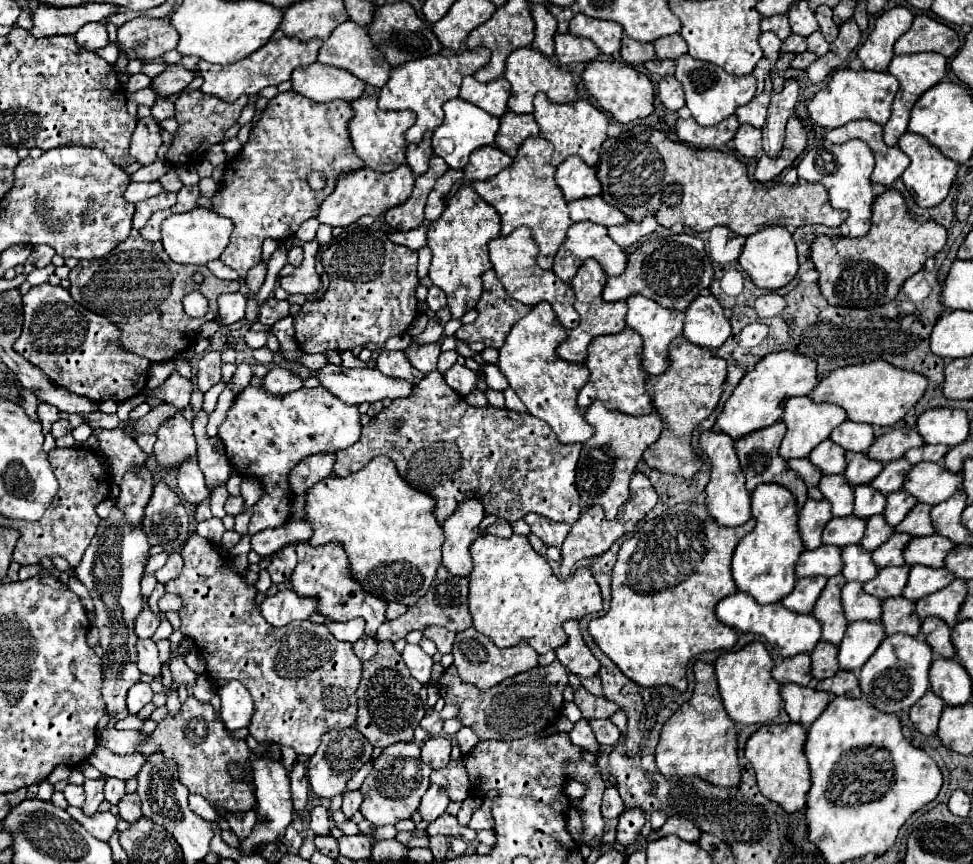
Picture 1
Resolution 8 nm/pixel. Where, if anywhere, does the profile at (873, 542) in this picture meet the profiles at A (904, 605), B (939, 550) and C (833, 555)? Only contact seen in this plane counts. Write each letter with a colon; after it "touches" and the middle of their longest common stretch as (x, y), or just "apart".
A: apart
B: apart
C: apart

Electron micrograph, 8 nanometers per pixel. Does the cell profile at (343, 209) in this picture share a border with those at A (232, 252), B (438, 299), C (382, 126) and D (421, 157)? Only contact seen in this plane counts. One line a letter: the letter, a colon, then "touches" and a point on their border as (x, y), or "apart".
A: touches (335, 185)
B: apart
C: touches (384, 172)
D: touches (411, 169)

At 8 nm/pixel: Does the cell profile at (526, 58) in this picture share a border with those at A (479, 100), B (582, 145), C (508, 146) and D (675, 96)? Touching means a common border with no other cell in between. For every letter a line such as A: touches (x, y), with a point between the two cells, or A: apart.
A: touches (510, 91)
B: touches (549, 99)
C: touches (519, 113)
D: apart

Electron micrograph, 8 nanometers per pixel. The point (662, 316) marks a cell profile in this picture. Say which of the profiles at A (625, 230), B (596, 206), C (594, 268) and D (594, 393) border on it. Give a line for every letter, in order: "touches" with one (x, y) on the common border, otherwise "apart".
A: apart
B: apart
C: touches (626, 313)
D: touches (642, 348)

